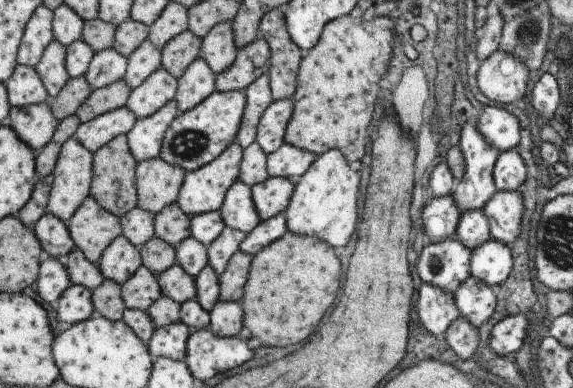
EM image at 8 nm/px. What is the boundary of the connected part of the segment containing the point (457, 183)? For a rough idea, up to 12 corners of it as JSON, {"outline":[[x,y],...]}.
{"outline":[[465,122],[458,148],[465,169],[449,194],[458,211],[482,208],[496,191],[499,151]]}

